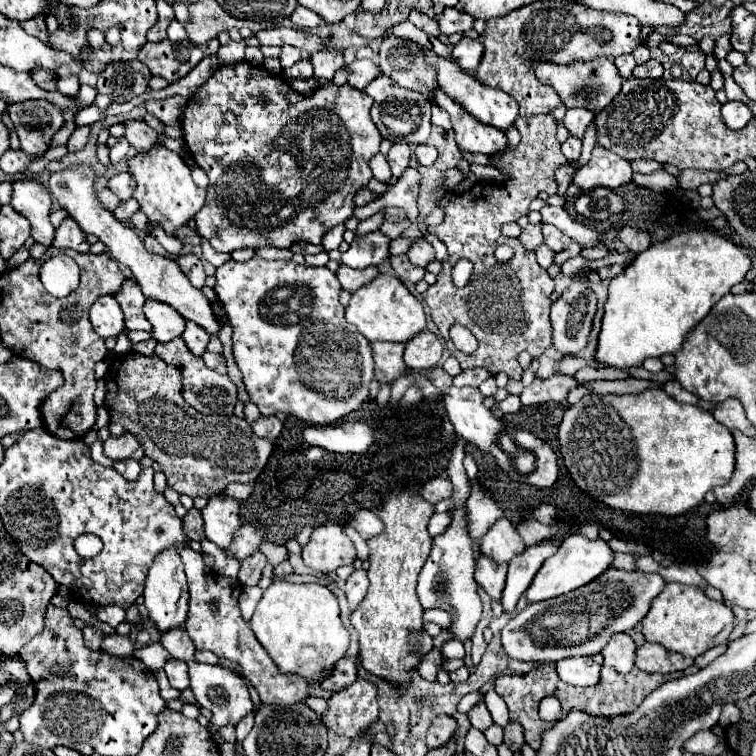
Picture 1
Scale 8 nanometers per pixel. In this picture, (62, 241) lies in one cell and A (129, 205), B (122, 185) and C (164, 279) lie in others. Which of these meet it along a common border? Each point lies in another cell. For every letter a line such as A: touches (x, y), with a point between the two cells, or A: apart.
A: apart
B: apart
C: touches (77, 223)

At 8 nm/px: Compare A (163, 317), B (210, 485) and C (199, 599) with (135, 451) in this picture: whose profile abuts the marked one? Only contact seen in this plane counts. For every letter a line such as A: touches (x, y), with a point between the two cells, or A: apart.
A: apart
B: touches (132, 435)
C: apart

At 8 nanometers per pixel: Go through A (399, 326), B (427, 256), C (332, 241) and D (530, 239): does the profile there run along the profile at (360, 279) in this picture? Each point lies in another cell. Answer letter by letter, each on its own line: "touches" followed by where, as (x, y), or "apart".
A: touches (365, 283)
B: apart
C: apart
D: apart

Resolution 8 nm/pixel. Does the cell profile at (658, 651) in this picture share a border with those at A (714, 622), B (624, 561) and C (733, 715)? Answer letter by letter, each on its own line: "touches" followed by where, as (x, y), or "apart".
A: touches (669, 650)
B: apart
C: apart

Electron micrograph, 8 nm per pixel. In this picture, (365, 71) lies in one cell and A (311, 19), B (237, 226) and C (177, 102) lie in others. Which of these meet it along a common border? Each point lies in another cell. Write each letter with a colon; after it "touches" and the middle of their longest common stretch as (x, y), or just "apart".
A: apart
B: touches (354, 87)
C: apart

